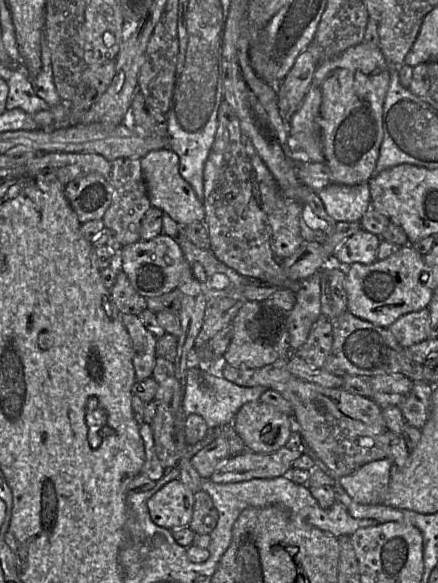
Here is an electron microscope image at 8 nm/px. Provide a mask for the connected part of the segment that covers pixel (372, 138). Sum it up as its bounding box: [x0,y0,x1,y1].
[288,41,391,186]

